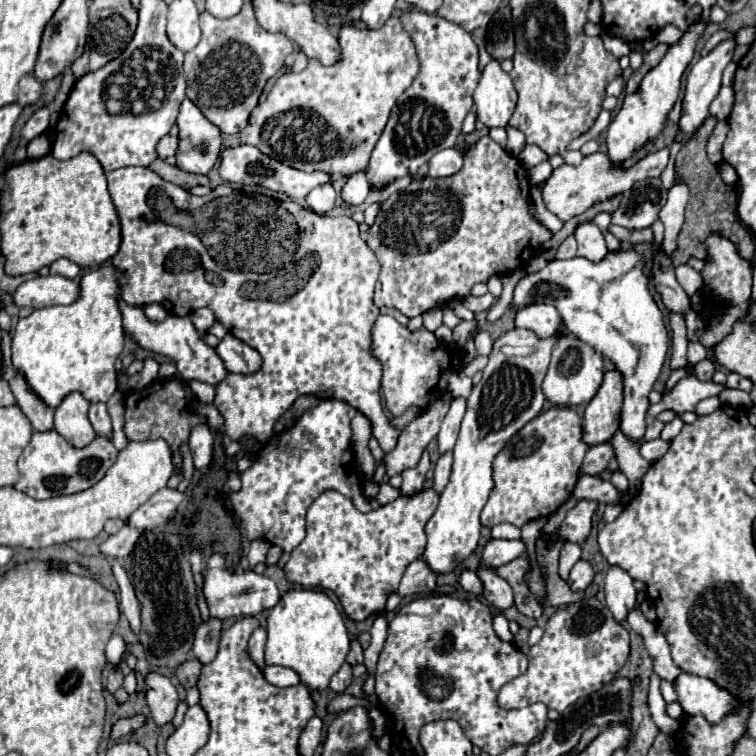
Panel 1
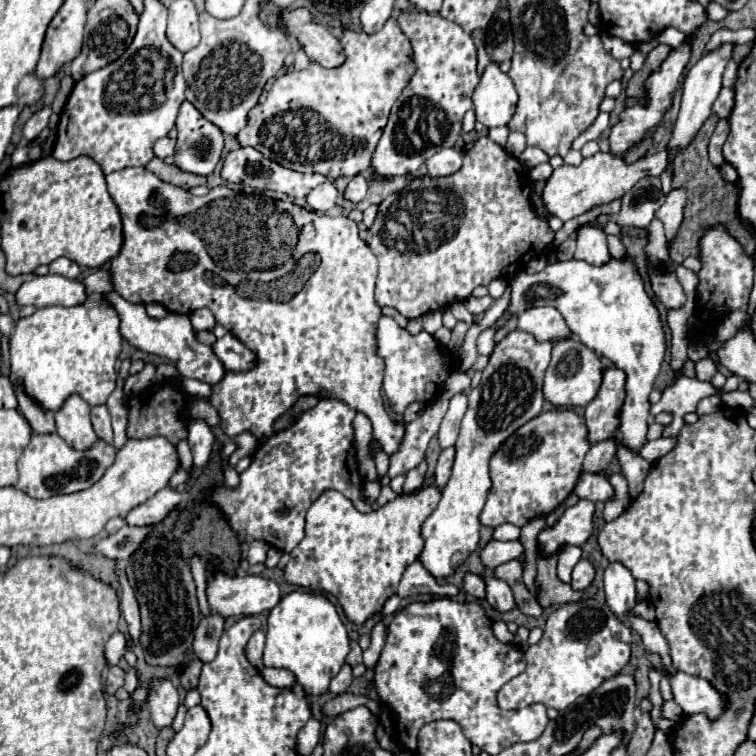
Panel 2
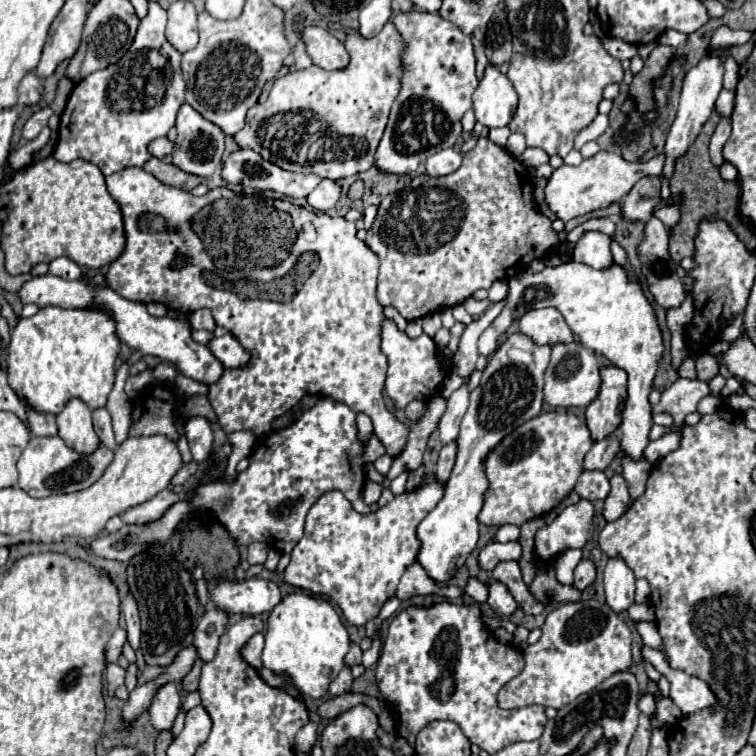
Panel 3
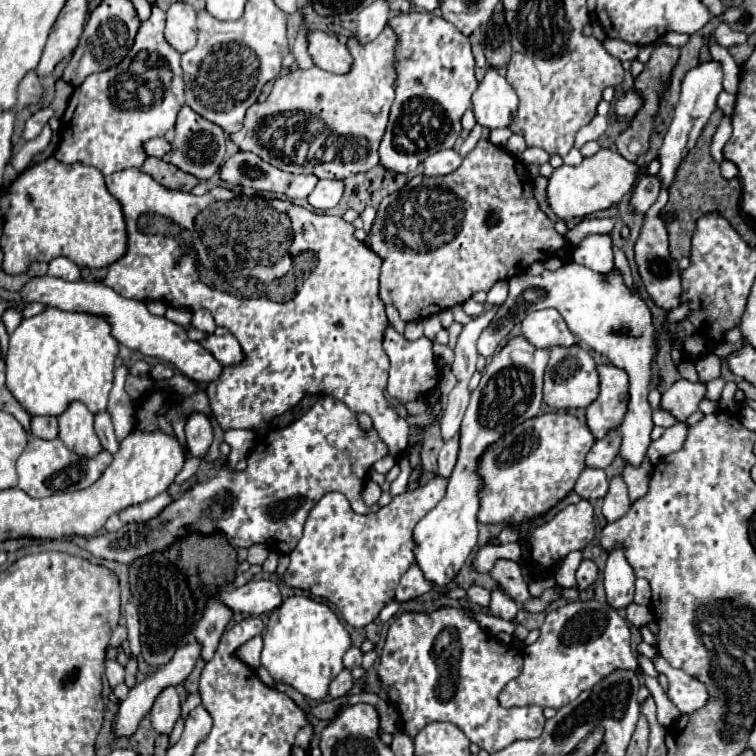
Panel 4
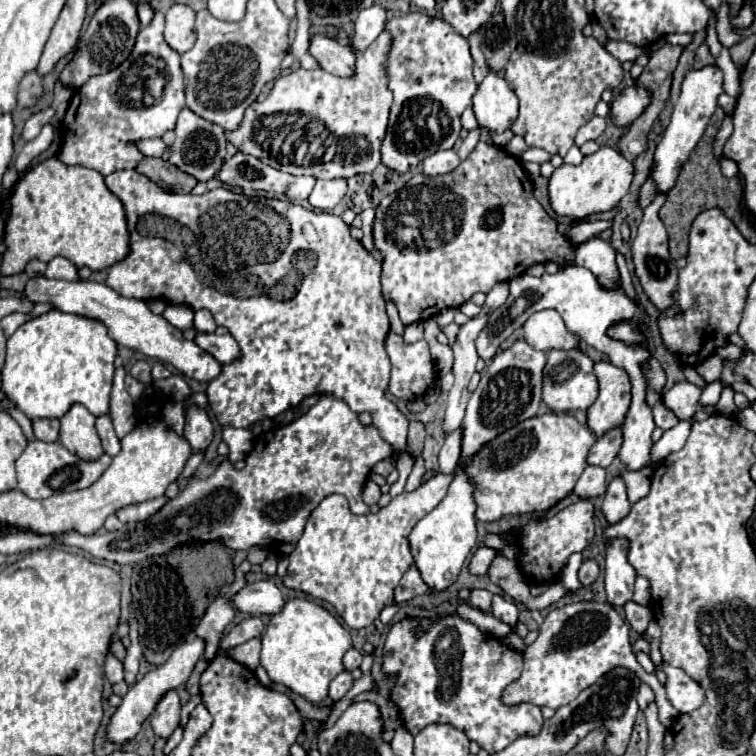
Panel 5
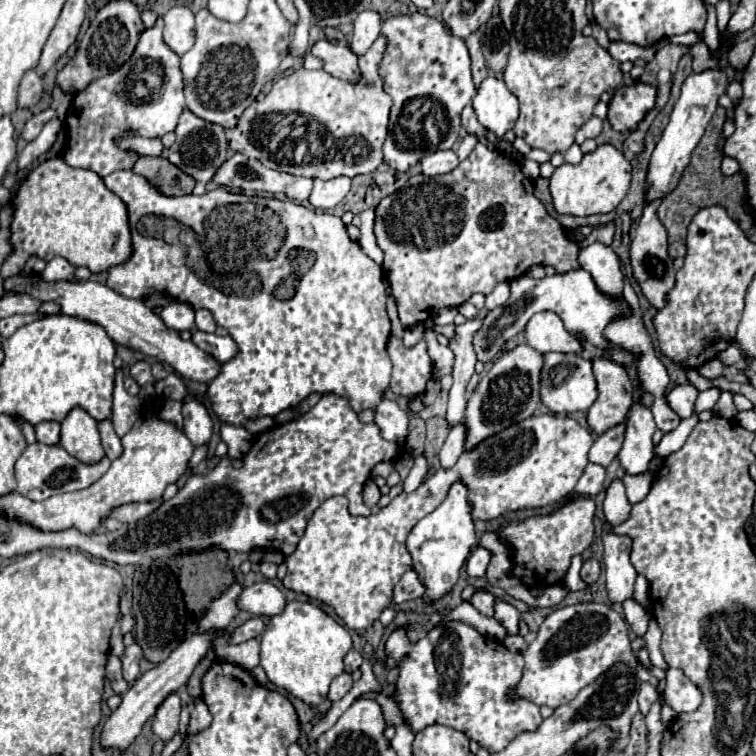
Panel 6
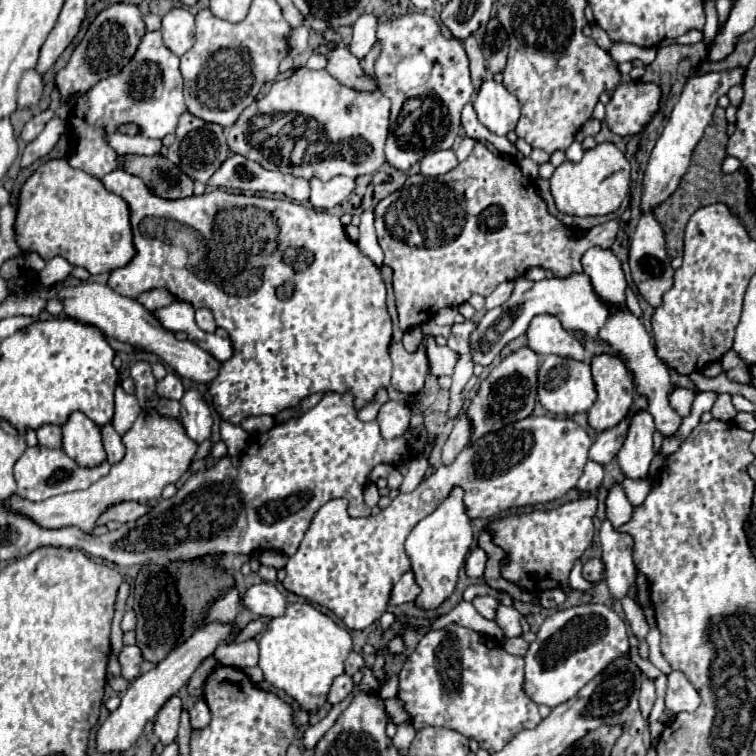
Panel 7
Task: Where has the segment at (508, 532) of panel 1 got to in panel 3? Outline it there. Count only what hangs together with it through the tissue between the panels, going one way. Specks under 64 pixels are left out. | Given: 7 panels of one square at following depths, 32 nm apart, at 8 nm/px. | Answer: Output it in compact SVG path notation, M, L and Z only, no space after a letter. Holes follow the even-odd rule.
M504 524L498 528L496 532L496 540L498 542L510 542L510 540L518 540L520 536L520 528L514 526L514 524Z

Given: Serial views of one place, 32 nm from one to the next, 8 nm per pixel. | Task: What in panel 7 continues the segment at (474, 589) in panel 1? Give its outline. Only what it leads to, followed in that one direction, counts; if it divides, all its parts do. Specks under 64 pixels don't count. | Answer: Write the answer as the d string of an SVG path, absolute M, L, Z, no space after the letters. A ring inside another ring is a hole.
M476 596L472 600L474 608L484 616L484 618L494 618L496 616L496 606L498 606L498 600L494 596Z

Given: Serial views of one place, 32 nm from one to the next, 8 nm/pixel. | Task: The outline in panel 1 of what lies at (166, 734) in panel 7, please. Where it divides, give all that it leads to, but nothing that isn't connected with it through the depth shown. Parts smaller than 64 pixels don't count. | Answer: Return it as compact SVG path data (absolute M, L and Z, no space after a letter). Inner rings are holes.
M148 672L144 682L146 682L146 702L154 722L158 726L172 722L178 706L178 694L174 684L158 672Z

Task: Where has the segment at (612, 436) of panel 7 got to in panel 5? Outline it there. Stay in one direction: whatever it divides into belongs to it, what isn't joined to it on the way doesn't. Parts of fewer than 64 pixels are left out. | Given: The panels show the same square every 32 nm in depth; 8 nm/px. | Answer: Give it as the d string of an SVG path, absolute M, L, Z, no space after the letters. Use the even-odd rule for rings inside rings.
M618 430L606 432L590 448L590 452L588 452L588 464L600 466L600 468L608 468L610 462L618 456L620 444L622 444L622 436L618 436Z

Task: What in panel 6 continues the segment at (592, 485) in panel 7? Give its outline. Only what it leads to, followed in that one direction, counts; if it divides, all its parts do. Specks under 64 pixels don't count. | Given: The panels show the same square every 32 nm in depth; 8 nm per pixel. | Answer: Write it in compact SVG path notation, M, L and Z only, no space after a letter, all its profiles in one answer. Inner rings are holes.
M588 464L582 478L578 480L574 492L580 496L596 496L604 490L604 468L598 464Z

